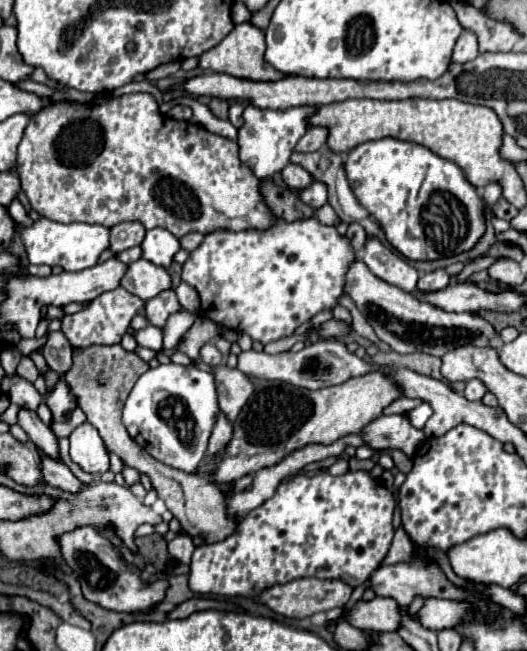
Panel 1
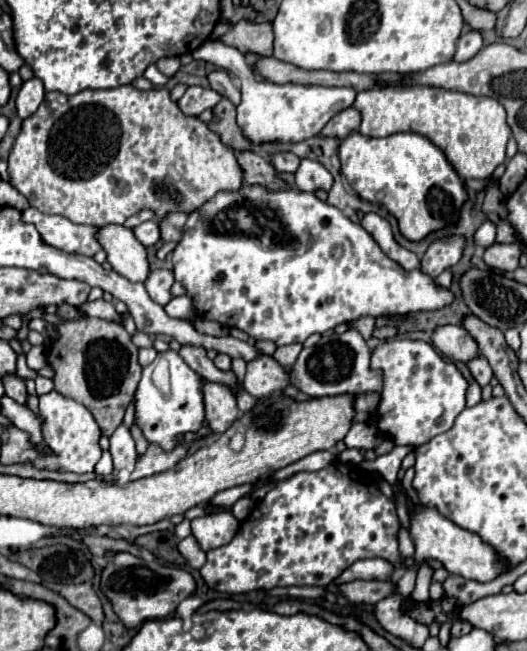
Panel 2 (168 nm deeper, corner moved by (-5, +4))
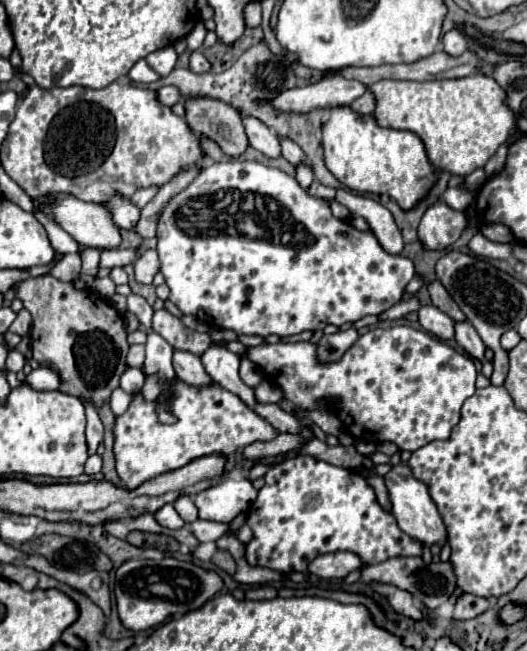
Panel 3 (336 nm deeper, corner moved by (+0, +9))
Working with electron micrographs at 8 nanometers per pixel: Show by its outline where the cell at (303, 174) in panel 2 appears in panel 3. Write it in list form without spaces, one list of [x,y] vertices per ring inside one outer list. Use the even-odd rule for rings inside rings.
[[[282,139],[282,157],[284,157],[286,161],[290,161],[294,167],[306,163],[304,151],[302,151],[294,141],[290,141],[290,139]],[[286,145],[288,145],[288,147],[286,147]]]

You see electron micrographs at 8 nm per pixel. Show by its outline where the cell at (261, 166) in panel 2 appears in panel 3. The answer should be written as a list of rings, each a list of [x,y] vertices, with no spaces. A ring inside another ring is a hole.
[[[188,99],[186,121],[192,131],[218,143],[228,157],[240,157],[248,149],[248,137],[242,125],[242,117],[234,107],[228,107],[216,99]]]

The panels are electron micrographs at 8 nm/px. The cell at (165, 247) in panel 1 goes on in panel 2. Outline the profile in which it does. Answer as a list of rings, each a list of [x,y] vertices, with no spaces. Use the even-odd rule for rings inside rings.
[[[155,220],[143,222],[143,224],[139,224],[137,228],[133,228],[133,234],[135,234],[135,238],[137,238],[143,246],[153,246],[153,244],[157,244],[157,240],[159,240],[157,222],[155,222]]]

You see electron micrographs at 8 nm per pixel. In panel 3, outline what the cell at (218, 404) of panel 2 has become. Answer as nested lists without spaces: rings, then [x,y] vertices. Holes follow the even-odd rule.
[[[174,351],[174,369],[180,381],[192,385],[192,387],[210,387],[214,381],[212,377],[204,371],[204,365],[200,357],[186,353],[186,351]]]

